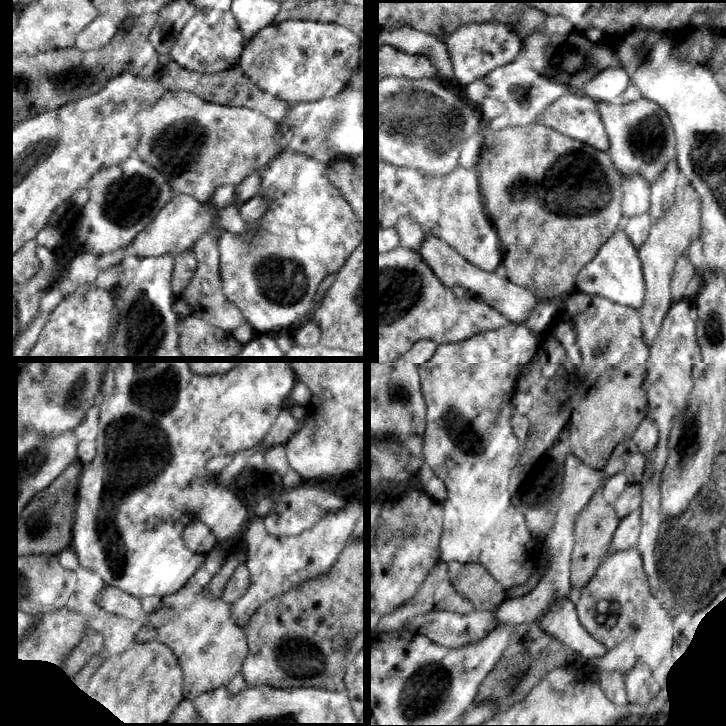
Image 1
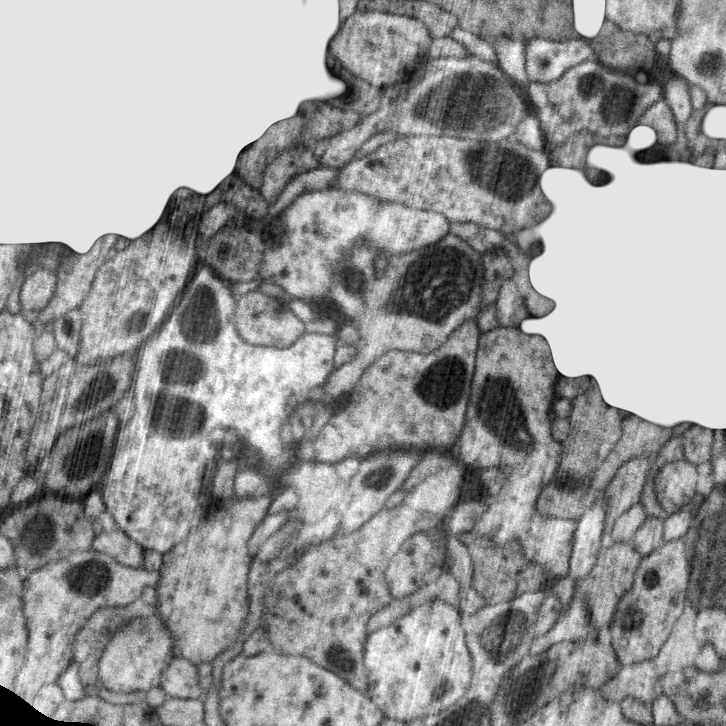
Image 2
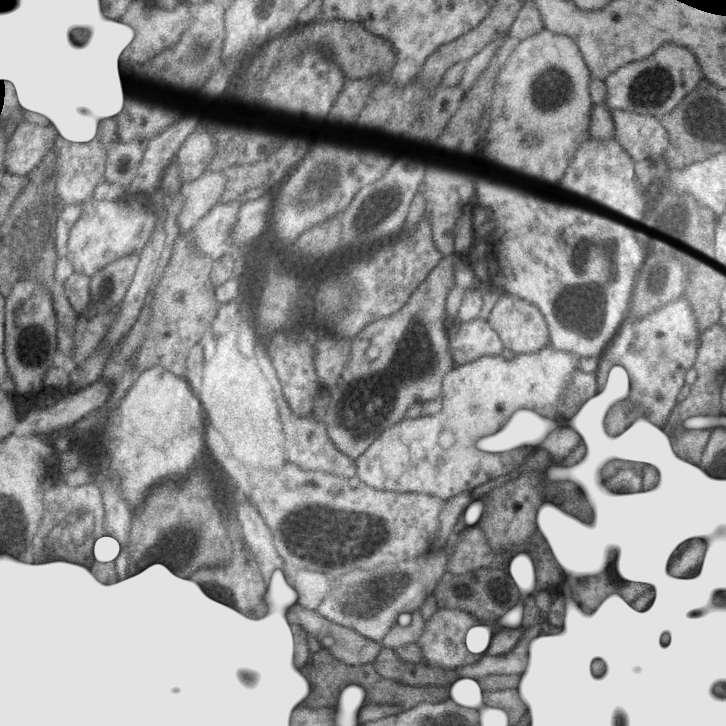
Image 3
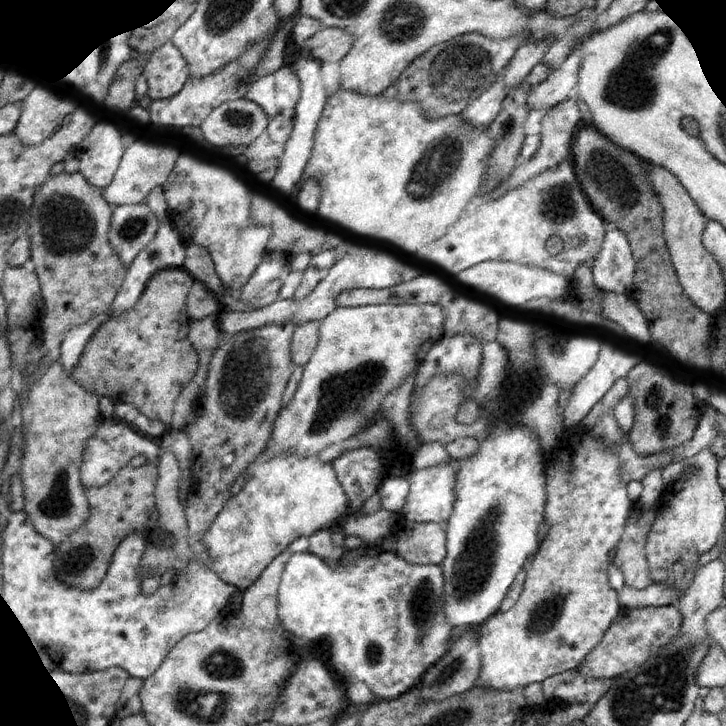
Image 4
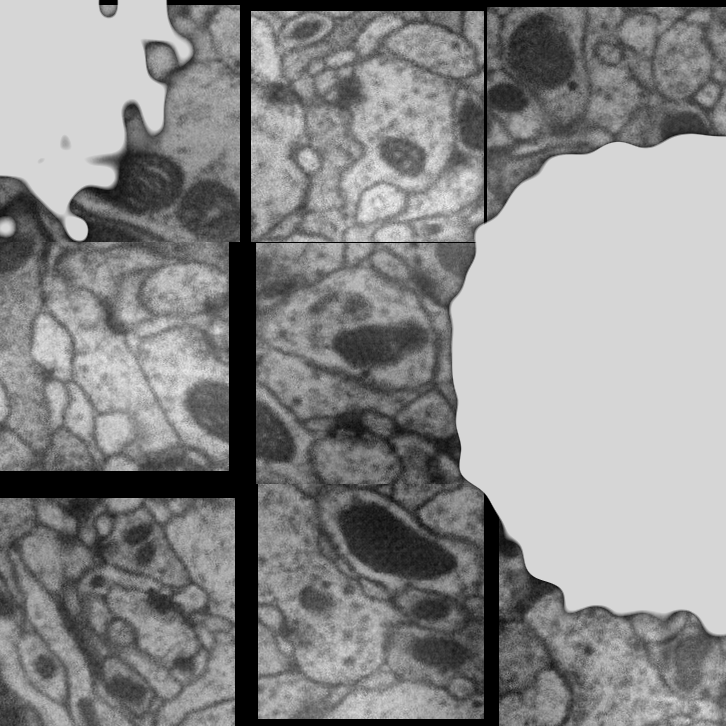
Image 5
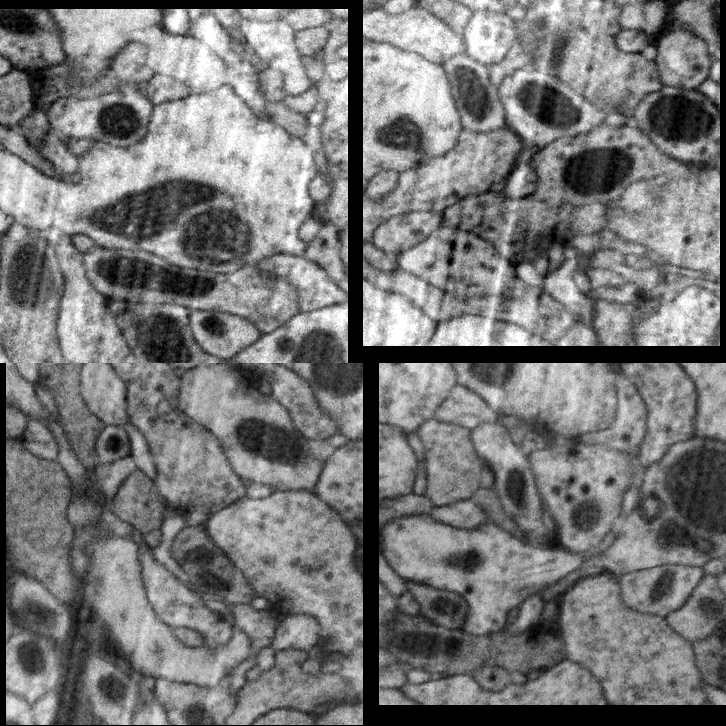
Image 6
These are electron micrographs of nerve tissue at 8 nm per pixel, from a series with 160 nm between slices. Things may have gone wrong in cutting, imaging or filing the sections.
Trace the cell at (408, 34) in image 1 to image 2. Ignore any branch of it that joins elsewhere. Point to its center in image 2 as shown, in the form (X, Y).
(510, 55)

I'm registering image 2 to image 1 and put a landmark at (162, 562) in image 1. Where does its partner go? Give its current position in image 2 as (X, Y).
(185, 533)

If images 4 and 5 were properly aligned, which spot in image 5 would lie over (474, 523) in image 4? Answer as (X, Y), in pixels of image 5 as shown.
(368, 503)

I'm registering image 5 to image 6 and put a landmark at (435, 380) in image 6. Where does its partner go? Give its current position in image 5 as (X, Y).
(398, 385)

